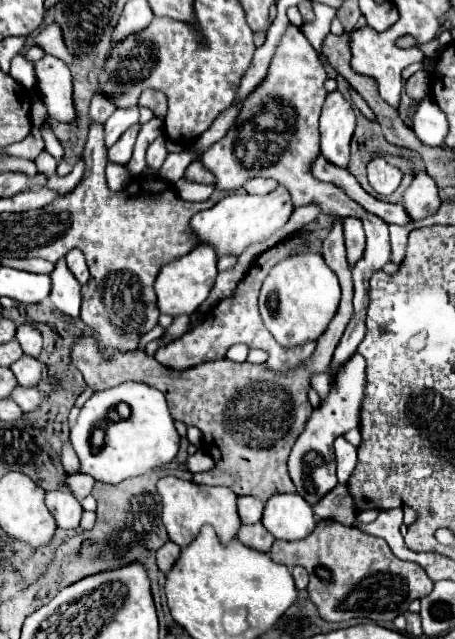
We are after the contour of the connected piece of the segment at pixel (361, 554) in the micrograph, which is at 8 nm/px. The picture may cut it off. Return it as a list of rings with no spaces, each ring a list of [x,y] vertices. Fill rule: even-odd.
[[[320,523],[314,533],[302,541],[276,539],[270,557],[274,563],[288,567],[302,565],[308,571],[308,597],[314,601],[318,615],[330,623],[362,617],[370,621],[394,621],[408,611],[414,599],[426,597],[434,587],[418,565],[394,557],[386,541],[340,523]]]

